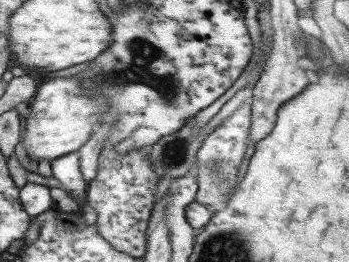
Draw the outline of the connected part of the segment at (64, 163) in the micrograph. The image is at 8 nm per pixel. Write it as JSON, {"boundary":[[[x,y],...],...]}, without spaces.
{"boundary":[[[78,151],[54,158],[51,161],[51,170],[52,177],[59,180],[61,184],[61,190],[66,190],[67,194],[80,206],[87,204],[85,191],[87,183],[83,180],[83,174],[79,168]]]}

